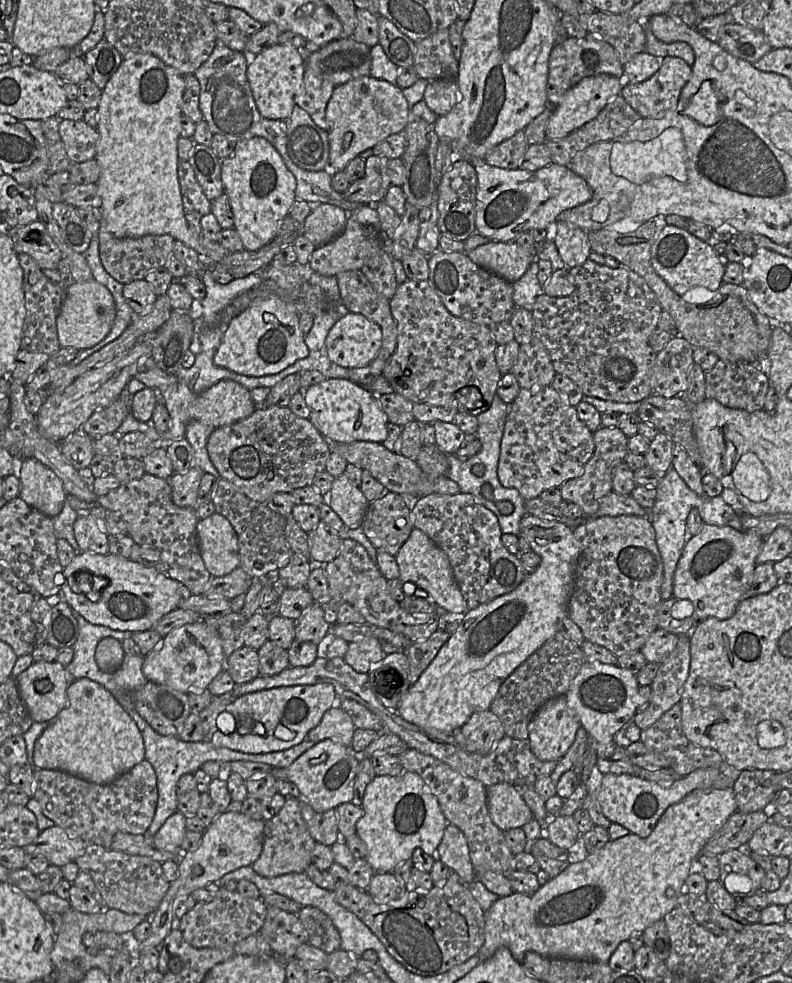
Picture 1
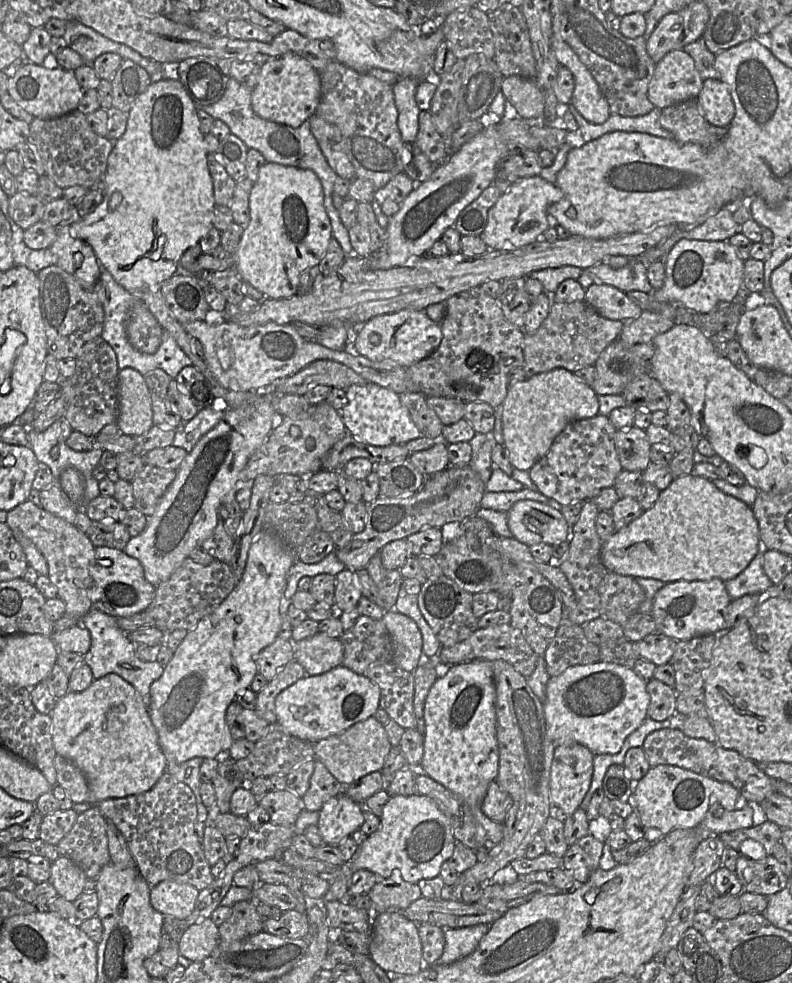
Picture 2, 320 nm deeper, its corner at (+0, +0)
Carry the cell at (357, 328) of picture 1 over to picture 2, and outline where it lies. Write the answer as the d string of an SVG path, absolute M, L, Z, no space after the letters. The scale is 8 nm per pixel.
M403 309L375 316L358 327L352 350L375 362L392 361L408 368L432 354L442 337L440 323L431 320L425 310Z

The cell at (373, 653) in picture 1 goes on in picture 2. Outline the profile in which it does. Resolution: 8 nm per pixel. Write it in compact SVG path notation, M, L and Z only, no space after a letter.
M395 610L386 611L381 618L392 644L392 662L413 672L423 661L422 635L417 624Z

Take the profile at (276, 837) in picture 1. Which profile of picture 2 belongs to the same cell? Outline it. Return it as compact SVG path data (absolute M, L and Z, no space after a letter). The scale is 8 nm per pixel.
M314 761L316 762L309 788L301 799L304 810L319 812L330 798L346 794L348 785L339 782L320 761Z

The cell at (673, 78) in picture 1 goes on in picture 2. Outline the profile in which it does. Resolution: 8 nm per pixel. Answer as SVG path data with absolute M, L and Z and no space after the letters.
M705 79L696 100L703 116L711 125L727 128L731 124L735 116L735 105L726 83Z

